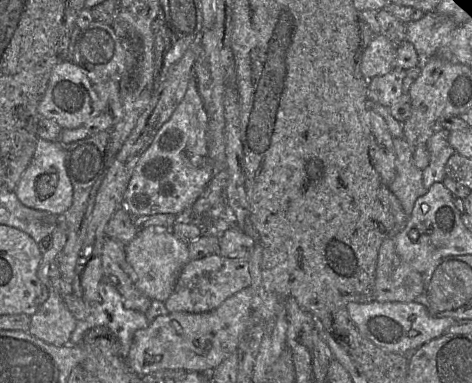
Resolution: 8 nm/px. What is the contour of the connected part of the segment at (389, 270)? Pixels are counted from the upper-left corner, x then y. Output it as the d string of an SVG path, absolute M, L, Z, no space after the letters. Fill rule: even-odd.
M393 238L384 240L376 265L375 301L414 302L423 291L423 275L400 258Z

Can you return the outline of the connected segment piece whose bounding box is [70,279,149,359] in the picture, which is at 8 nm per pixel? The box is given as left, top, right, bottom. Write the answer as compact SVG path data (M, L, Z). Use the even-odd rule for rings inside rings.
M105 279L98 285L99 302L90 305L90 313L83 320L76 320L76 325L71 333L71 343L82 343L85 333L96 327L108 327L120 342L120 354L127 358L133 342L134 333L149 325L145 314L127 309L123 297L118 290Z

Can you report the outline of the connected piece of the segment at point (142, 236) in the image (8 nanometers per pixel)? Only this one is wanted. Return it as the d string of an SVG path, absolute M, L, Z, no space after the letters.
M149 226L137 233L125 247L127 263L134 273L134 284L151 301L165 302L174 290L183 267L190 261L189 243L177 238L171 229Z

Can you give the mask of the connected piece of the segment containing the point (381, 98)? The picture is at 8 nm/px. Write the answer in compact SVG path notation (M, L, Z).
M394 68L384 75L369 79L367 86L368 102L390 107L403 93L402 82L405 74L406 70Z

